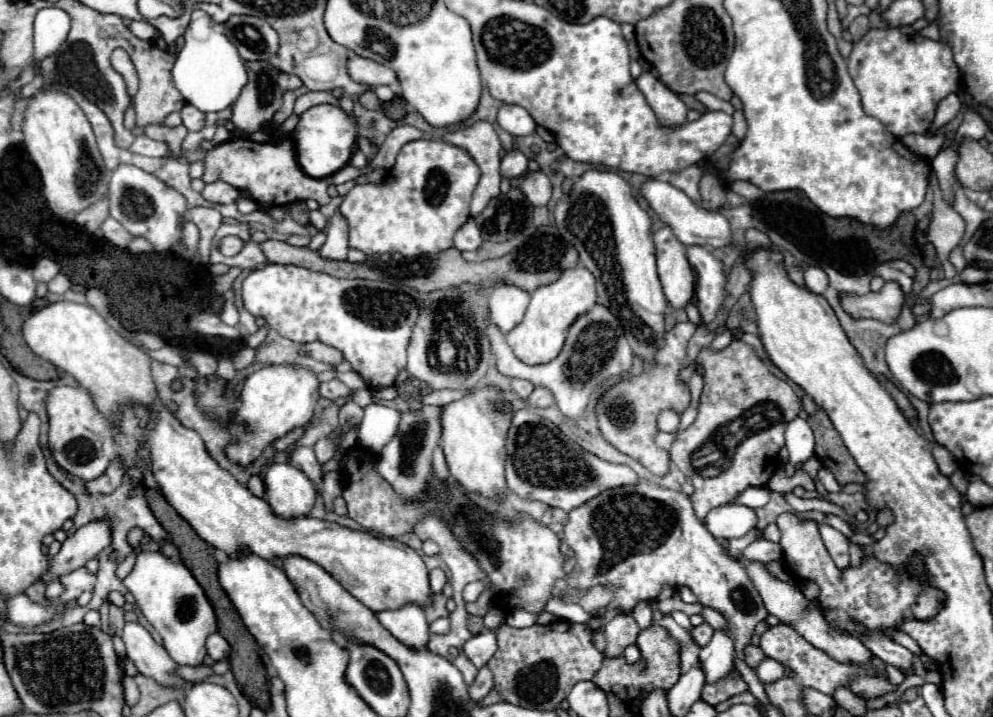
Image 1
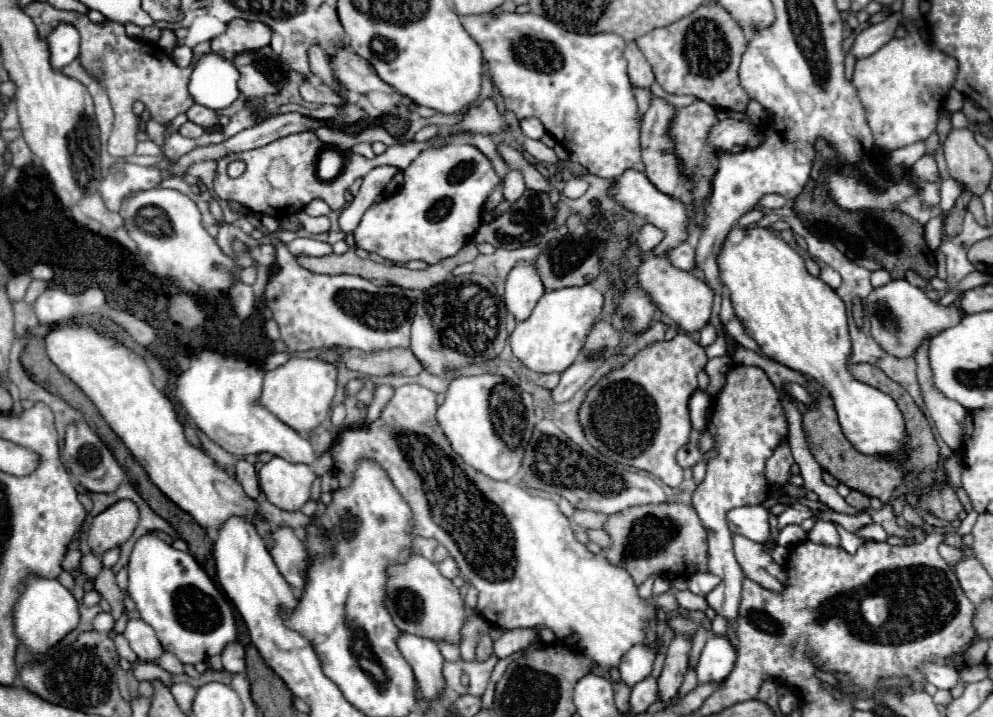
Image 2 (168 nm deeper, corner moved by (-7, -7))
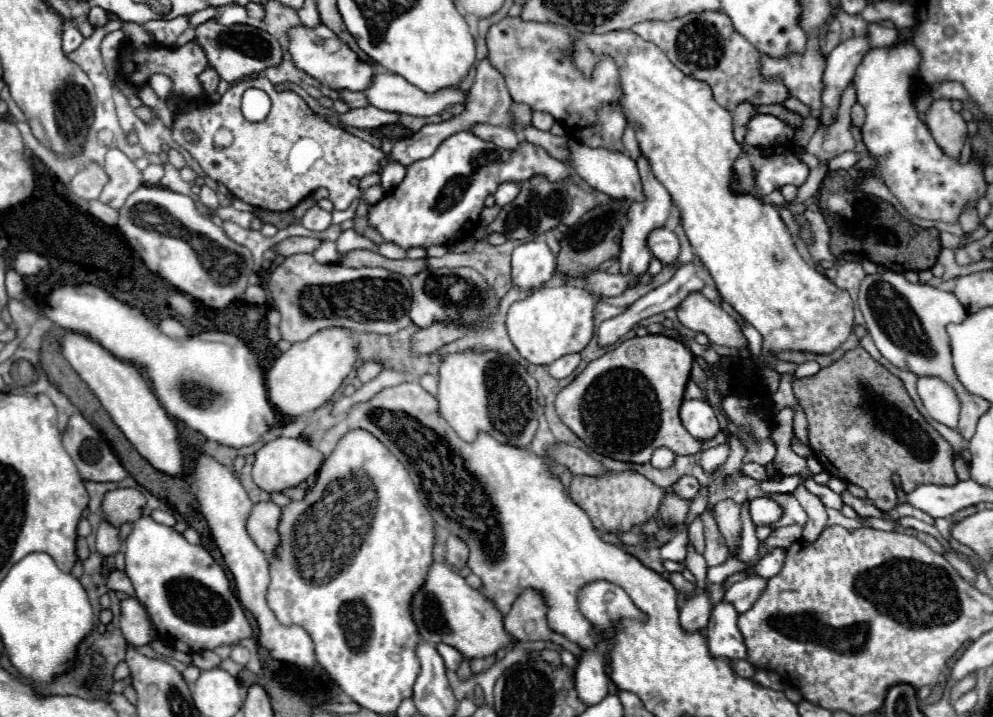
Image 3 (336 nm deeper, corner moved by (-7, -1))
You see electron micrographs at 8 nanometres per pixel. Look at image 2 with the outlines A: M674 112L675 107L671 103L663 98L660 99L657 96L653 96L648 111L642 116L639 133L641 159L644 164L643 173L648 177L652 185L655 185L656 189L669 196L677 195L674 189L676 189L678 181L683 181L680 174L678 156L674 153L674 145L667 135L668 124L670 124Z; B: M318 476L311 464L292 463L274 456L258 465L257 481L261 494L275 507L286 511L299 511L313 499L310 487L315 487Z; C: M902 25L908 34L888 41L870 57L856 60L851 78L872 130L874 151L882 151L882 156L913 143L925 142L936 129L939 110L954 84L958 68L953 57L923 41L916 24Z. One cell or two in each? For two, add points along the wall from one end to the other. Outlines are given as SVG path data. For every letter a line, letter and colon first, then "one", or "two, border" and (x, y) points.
A: one
B: one
C: one

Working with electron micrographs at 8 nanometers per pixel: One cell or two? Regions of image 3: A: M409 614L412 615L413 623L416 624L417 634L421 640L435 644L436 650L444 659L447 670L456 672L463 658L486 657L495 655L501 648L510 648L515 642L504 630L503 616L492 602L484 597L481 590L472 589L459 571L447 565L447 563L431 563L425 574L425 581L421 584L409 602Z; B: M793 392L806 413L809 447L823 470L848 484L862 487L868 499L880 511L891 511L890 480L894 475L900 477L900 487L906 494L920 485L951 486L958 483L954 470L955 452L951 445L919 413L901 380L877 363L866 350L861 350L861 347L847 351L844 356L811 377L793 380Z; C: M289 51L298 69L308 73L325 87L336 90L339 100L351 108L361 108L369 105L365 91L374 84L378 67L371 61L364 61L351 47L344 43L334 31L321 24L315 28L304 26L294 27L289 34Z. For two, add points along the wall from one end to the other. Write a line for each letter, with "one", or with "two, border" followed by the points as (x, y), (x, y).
A: two, border (435, 644), (438, 642), (450, 644), (464, 656)
B: one
C: two, border (337, 91), (341, 88), (347, 88), (364, 92)

